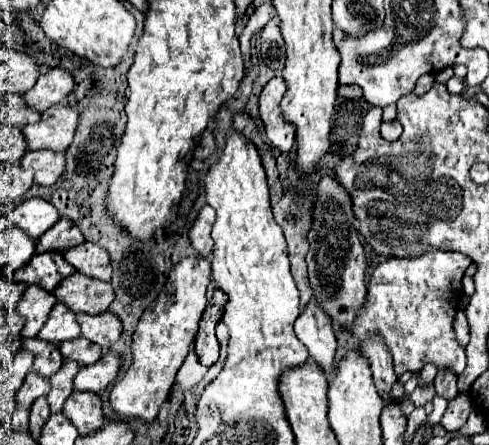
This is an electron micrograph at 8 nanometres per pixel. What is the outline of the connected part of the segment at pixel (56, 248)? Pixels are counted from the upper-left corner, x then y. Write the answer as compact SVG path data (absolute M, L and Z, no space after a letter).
M60 218L60 222L56 222L56 226L52 226L44 238L36 240L36 252L64 252L82 242L84 236L78 226L68 218Z

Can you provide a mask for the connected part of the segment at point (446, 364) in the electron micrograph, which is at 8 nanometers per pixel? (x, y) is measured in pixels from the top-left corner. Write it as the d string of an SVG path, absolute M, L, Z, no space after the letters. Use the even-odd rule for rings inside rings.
M432 250L418 258L388 258L376 266L368 284L368 304L364 314L352 326L352 334L362 340L372 334L380 336L394 358L394 372L420 374L426 364L436 364L438 370L464 372L466 350L452 334L452 322L462 296L462 278L472 260L460 252Z

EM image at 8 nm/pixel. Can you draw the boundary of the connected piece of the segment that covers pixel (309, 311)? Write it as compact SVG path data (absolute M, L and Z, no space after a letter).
M312 300L306 310L296 320L296 334L300 342L308 348L312 360L322 370L334 370L334 354L336 354L336 336L332 332L332 324L328 316L316 306Z

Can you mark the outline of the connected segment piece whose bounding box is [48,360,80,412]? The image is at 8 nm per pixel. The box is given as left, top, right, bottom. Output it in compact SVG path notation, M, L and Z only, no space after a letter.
M66 360L62 364L62 368L50 376L50 394L48 394L48 404L50 404L50 410L52 412L62 412L62 406L64 406L64 400L72 394L72 380L76 376L76 372L80 370L80 366L72 360Z

